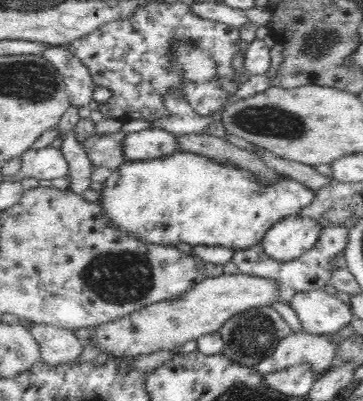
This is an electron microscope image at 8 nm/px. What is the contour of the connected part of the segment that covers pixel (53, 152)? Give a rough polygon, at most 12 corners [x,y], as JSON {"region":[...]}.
{"region":[[29,148],[20,157],[23,178],[67,178],[60,149]]}

